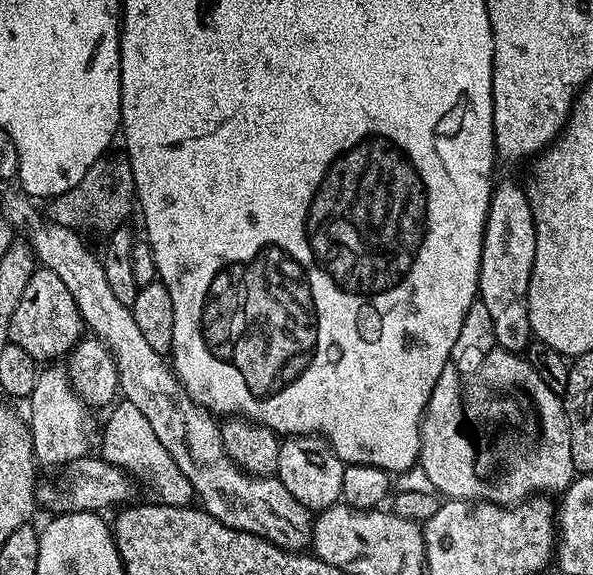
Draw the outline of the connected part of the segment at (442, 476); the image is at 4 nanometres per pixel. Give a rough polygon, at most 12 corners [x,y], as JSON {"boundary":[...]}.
{"boundary":[[446,366],[422,415],[418,463],[439,496],[475,500],[464,387]]}

